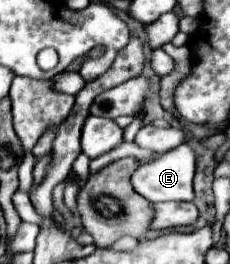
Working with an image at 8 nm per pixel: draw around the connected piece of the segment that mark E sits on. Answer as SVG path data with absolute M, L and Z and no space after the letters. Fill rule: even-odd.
M180 145L174 151L168 151L164 155L158 155L152 163L144 163L142 167L136 169L132 175L132 185L134 191L146 197L152 203L160 201L192 201L194 199L194 189L192 189L192 179L196 173L196 155L190 149L190 145Z

